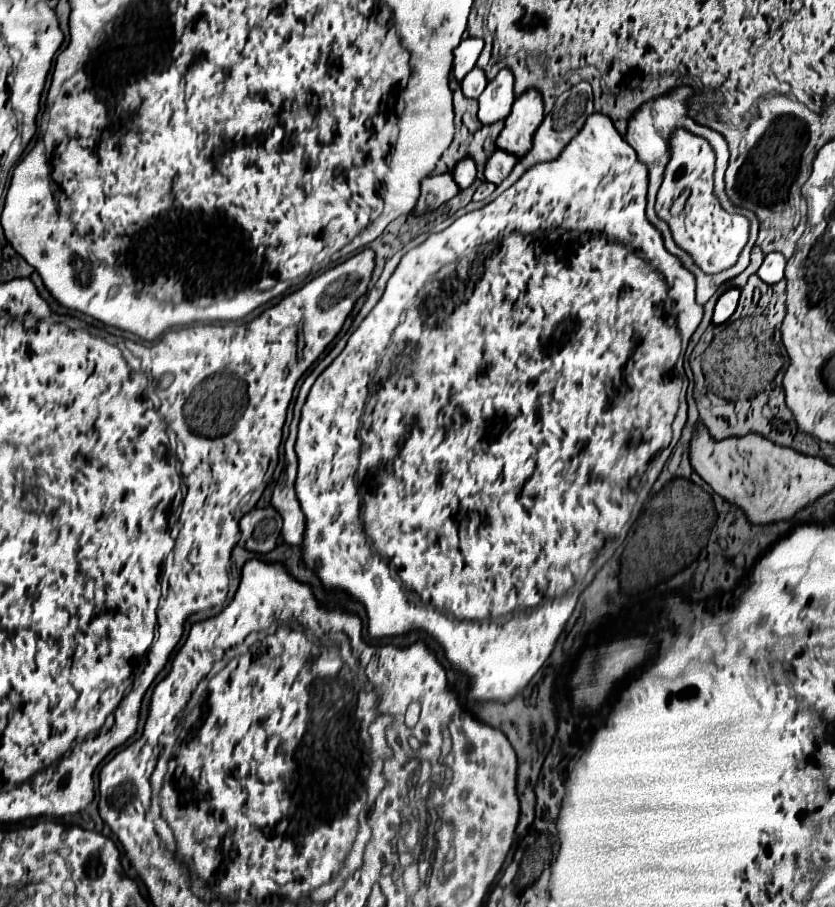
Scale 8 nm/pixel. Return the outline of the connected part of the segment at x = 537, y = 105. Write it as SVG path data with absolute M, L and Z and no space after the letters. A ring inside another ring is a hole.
M527 88L513 104L511 114L505 118L505 128L497 138L497 148L523 156L531 148L531 138L543 122L543 98L535 88Z

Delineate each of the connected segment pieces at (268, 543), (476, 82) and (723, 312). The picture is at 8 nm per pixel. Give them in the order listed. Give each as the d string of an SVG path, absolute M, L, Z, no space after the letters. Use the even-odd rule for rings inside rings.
M273 506L253 508L241 520L241 540L239 546L251 552L271 552L275 548L275 540L281 532L283 520Z
M477 66L461 80L461 90L467 98L479 98L481 92L485 90L485 86L487 86L487 76Z
M733 286L733 288L727 288L727 290L719 296L717 306L715 306L715 314L713 314L713 322L715 322L715 324L723 324L725 320L731 318L731 314L733 314L735 308L737 308L739 294L741 294L741 290Z

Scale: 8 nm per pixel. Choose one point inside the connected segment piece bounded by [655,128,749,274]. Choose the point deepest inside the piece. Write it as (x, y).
(713, 238)

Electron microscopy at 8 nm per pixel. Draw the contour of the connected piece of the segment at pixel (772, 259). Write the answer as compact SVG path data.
M771 252L765 256L761 268L757 270L759 278L767 284L775 284L779 280L783 280L783 270L785 270L785 258L779 252Z

